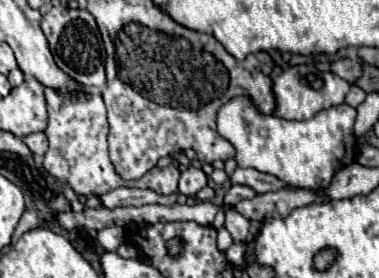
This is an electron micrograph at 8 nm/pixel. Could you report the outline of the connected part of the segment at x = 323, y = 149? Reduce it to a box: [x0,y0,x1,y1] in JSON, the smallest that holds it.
[217,98,357,190]

